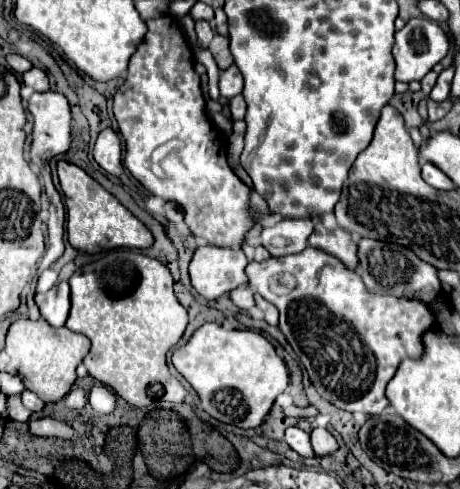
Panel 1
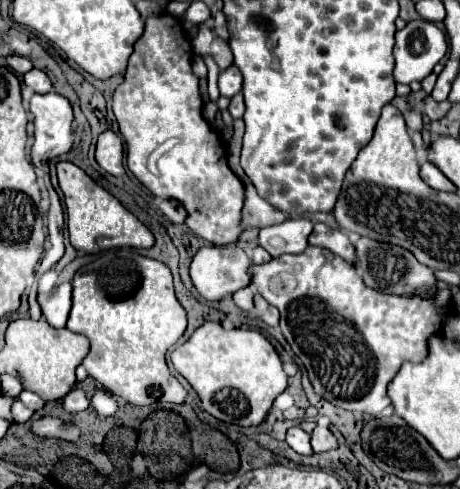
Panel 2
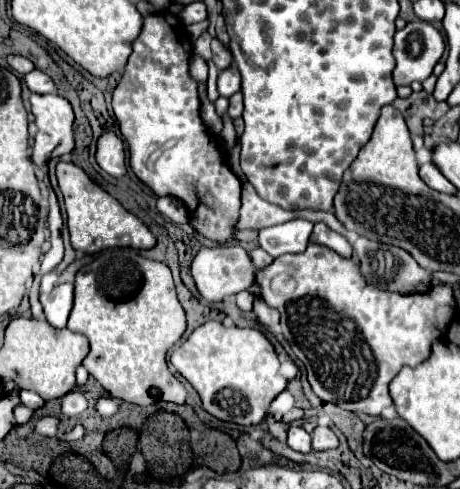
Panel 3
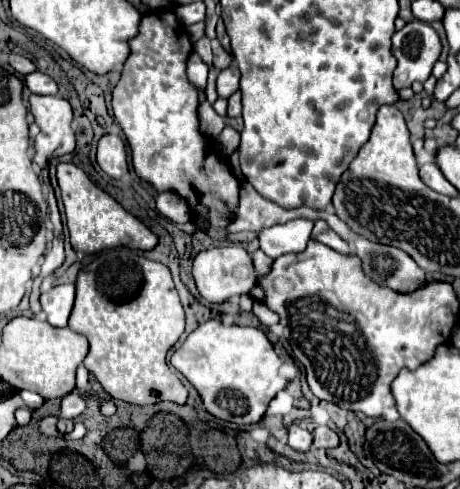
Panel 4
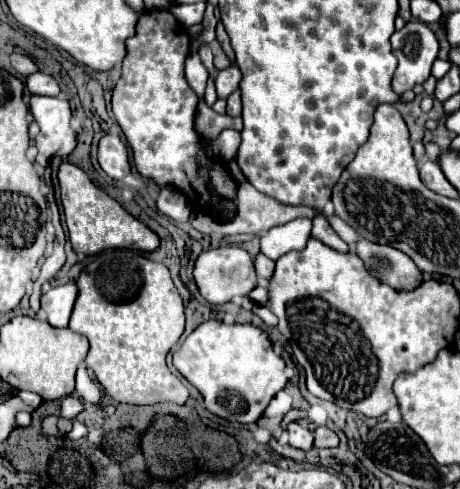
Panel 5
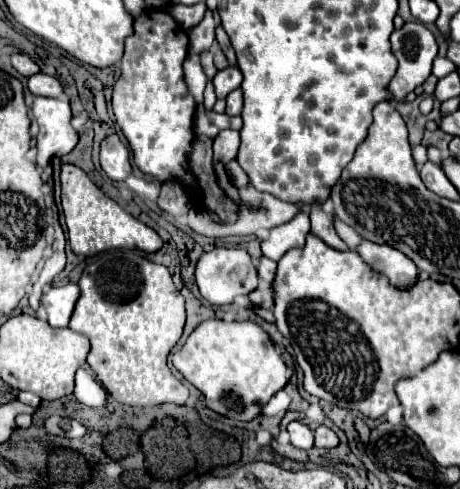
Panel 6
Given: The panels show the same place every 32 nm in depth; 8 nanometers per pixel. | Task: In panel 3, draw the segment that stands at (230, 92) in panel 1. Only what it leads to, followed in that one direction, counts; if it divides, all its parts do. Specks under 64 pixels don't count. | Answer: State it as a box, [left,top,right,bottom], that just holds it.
[218,64,240,98]

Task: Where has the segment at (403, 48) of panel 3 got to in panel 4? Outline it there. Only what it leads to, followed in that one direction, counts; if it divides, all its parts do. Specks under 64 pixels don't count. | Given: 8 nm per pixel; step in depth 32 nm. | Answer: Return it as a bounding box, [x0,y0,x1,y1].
[392,20,442,88]

